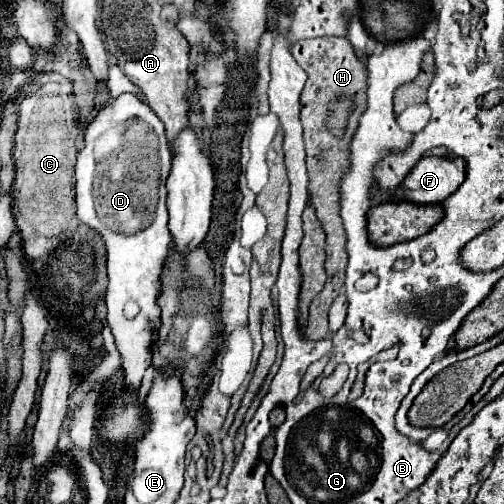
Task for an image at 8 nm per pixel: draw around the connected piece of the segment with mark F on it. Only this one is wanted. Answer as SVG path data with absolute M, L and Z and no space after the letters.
M419 158L419 162L409 170L409 174L403 178L399 192L389 194L381 190L379 184L371 186L371 198L373 202L385 202L385 200L407 200L415 204L439 204L443 198L447 198L451 192L459 188L459 182L463 182L463 168L465 162L461 158Z

